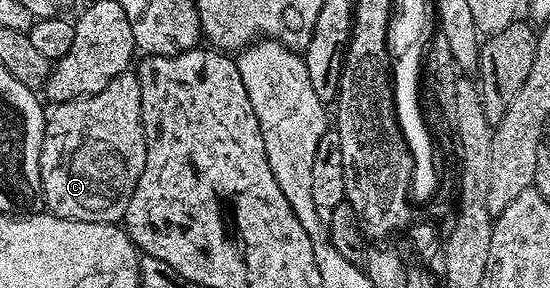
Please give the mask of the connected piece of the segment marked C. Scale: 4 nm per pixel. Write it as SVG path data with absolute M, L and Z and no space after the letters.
M135 73L120 74L102 92L55 103L47 111L39 189L47 213L70 220L119 223L145 168L142 88Z

